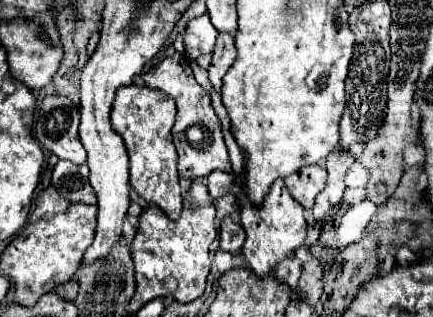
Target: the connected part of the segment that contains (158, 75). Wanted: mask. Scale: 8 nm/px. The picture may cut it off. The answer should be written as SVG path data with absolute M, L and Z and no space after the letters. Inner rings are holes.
M185 54L167 56L161 64L153 66L147 74L143 74L145 86L153 90L161 90L173 96L177 104L177 120L173 126L173 142L179 154L179 176L181 178L201 178L209 176L213 170L231 172L231 160L227 154L227 146L223 140L221 120L217 118L209 94L195 82L189 58Z

